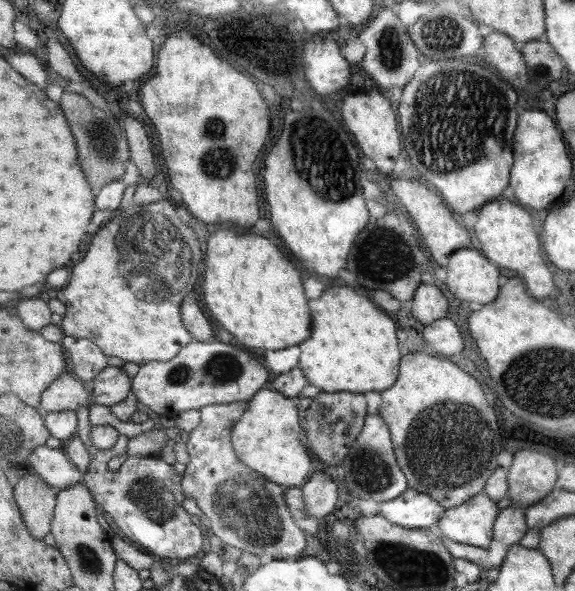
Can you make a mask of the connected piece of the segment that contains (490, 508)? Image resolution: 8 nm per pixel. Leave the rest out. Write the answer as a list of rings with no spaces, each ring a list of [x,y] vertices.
[[[481,492],[463,505],[445,509],[437,526],[442,536],[487,550],[495,539],[494,528],[499,514],[497,501]]]

